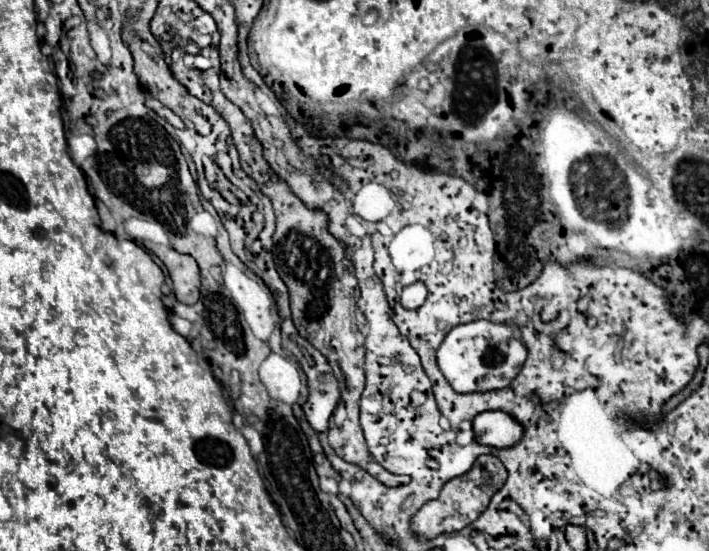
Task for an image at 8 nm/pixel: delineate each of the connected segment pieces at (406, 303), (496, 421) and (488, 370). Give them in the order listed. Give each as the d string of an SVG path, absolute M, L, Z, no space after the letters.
M414 282L414 284L410 284L410 286L406 286L406 288L402 290L400 302L402 302L404 308L412 310L412 308L418 308L418 306L424 304L426 294L428 294L426 284L424 284L424 282Z
M502 410L480 412L472 420L472 426L474 426L476 442L494 448L510 448L518 444L524 436L524 426Z
M474 320L452 328L436 351L436 360L444 378L456 392L488 392L506 388L526 362L528 350L522 344L520 330L512 324Z

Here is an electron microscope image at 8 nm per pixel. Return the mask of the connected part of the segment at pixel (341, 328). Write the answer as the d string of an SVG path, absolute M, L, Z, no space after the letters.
M210 78L210 86L204 84L204 102L214 106L230 124L232 128L232 140L240 152L240 162L244 172L254 178L260 186L260 190L272 200L274 214L278 218L276 232L274 232L274 262L278 268L278 274L282 276L284 284L290 290L290 306L292 306L292 318L298 328L298 332L314 346L318 348L326 358L328 364L334 368L334 376L340 382L342 402L346 406L346 422L342 426L332 426L328 432L330 446L336 450L340 458L346 462L358 464L366 472L370 472L374 478L378 478L386 486L398 486L404 484L402 474L392 474L386 468L382 468L372 454L368 452L362 428L360 428L360 412L358 402L364 390L364 340L366 340L366 316L358 308L360 288L358 278L354 276L354 266L344 254L342 240L334 238L328 232L328 216L322 210L308 208L294 192L290 192L290 186L278 178L278 174L268 166L264 160L262 144L256 140L250 120L244 116L244 112L232 104L220 90L220 78Z

